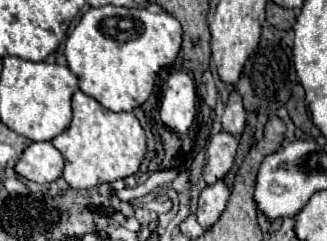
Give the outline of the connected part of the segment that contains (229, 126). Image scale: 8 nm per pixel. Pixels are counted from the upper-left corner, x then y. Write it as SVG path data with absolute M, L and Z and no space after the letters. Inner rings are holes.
M232 90L230 98L226 102L224 108L224 116L222 116L222 128L230 134L234 134L236 138L240 138L242 130L244 130L244 122L246 122L246 110L242 106L242 96Z

